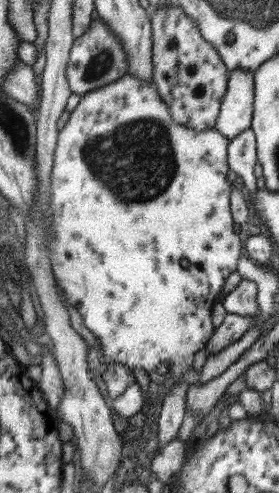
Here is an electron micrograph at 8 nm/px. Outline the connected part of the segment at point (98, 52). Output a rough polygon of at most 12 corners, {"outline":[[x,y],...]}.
{"outline":[[100,19],[73,39],[65,77],[84,95],[125,74],[125,54]]}

